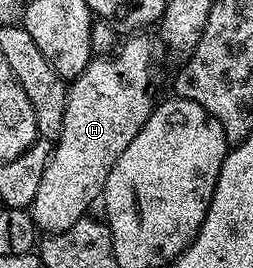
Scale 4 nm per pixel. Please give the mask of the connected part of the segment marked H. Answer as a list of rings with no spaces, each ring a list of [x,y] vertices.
[[[135,32],[124,37],[118,49],[106,56],[92,57],[91,63],[70,79],[61,132],[54,139],[51,159],[45,164],[37,196],[29,207],[36,231],[44,235],[60,234],[73,228],[77,220],[88,217],[87,209],[103,197],[113,164],[129,148],[145,120],[149,120],[157,42],[147,36]]]

